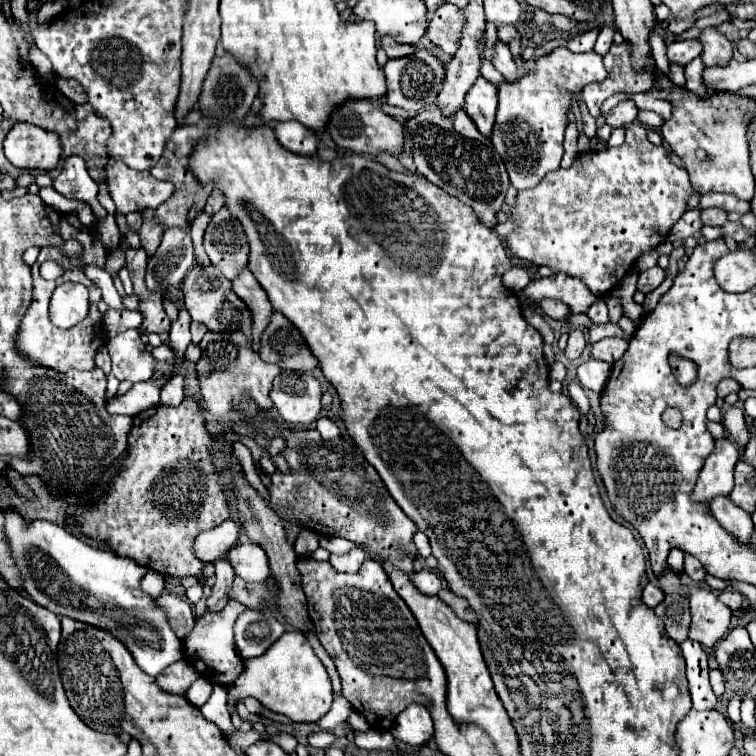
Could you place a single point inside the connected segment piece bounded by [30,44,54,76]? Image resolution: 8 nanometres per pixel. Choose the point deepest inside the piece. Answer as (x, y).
(41, 63)

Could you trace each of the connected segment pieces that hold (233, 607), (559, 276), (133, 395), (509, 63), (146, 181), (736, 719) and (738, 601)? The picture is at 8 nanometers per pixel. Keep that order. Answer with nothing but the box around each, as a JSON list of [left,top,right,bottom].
[[184,600,246,686],[522,272,598,314],[106,378,164,416],[492,40,518,82],[106,160,174,214],[728,694,741,724],[718,590,744,610]]

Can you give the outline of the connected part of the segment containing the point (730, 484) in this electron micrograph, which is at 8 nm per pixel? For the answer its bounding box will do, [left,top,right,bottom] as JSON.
[692,438,738,504]

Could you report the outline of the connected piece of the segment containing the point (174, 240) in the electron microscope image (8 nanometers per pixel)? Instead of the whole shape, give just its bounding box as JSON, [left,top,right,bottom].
[146,228,194,292]

